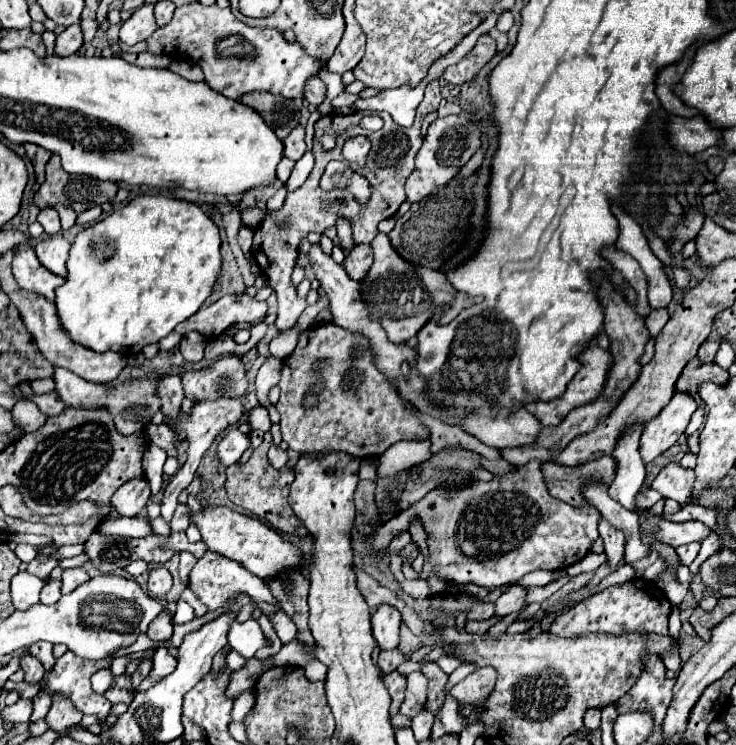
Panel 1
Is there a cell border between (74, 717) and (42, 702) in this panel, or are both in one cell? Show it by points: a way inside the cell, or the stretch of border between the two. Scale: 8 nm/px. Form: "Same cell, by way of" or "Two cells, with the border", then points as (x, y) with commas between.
Two cells, with the border (45, 719), (47, 717), (47, 714), (49, 713), (49, 710), (51, 709), (53, 696)

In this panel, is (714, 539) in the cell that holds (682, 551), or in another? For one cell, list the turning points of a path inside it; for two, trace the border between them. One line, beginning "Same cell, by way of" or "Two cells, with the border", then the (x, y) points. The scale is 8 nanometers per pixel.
Two cells, with the border (689, 566), (699, 554), (700, 543)

